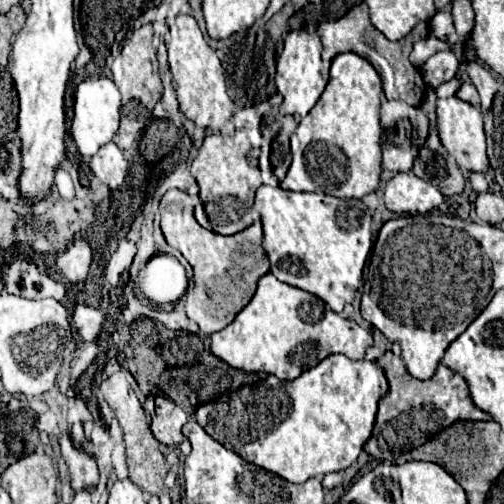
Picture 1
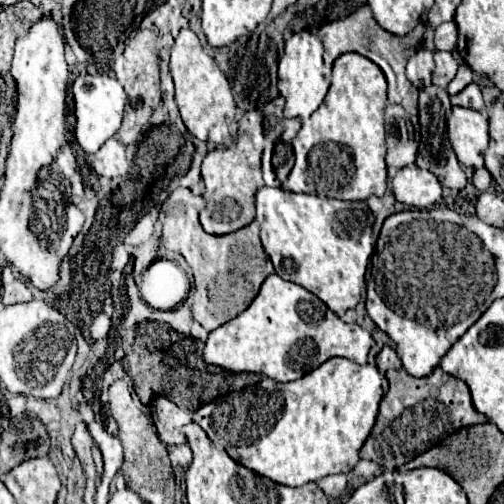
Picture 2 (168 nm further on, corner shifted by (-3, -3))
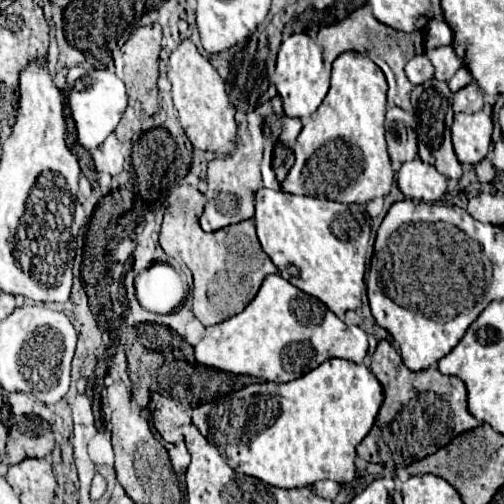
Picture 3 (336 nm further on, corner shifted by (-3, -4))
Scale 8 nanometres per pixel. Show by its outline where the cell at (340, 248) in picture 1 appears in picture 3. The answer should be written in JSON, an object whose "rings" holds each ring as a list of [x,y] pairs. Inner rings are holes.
{"rings":[[[260,188],[256,192],[256,230],[264,252],[270,256],[280,276],[302,292],[324,302],[336,316],[348,310],[356,310],[362,304],[362,294],[366,292],[364,272],[366,272],[366,250],[370,240],[372,220],[364,204],[340,204],[332,200],[320,200],[312,196],[294,196],[282,190]]]}

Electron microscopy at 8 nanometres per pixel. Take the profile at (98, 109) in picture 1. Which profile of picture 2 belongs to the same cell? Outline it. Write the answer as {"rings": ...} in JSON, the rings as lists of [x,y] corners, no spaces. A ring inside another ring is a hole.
{"rings":[[[78,75],[72,83],[72,95],[74,95],[74,113],[76,113],[76,141],[80,143],[80,147],[86,153],[96,153],[100,149],[100,145],[114,137],[120,129],[122,123],[122,115],[124,115],[124,107],[128,101],[128,95],[124,91],[124,87],[118,83],[116,77],[110,75]]]}

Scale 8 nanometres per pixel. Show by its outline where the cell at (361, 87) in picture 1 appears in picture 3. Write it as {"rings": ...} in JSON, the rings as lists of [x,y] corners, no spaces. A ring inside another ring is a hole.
{"rings":[[[344,52],[332,64],[332,86],[322,102],[322,108],[310,116],[310,122],[302,128],[298,136],[298,144],[294,148],[296,162],[282,182],[282,190],[290,194],[304,194],[344,202],[344,204],[366,204],[374,198],[382,198],[390,192],[394,182],[394,172],[390,168],[387,143],[385,138],[385,115],[387,105],[388,84],[384,72],[364,54]]]}

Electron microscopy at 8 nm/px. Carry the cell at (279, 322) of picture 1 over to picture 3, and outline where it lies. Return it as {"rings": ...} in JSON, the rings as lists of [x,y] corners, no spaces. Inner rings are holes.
{"rings":[[[270,274],[262,282],[262,288],[256,294],[256,298],[238,316],[232,316],[230,320],[224,320],[222,324],[214,324],[206,328],[206,336],[194,348],[196,360],[204,366],[218,368],[232,374],[248,374],[248,376],[256,376],[256,378],[278,382],[278,384],[296,380],[330,358],[344,358],[344,360],[360,364],[366,352],[368,352],[368,336],[362,328],[346,326],[318,298],[298,290],[280,274]]]}

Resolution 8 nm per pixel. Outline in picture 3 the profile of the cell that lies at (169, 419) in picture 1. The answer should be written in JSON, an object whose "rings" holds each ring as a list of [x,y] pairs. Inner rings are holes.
{"rings":[[[152,394],[152,424],[158,430],[158,434],[166,440],[166,442],[182,442],[184,436],[180,432],[182,424],[188,424],[190,418],[184,414],[184,410],[180,410],[170,398],[164,398],[160,394]]]}

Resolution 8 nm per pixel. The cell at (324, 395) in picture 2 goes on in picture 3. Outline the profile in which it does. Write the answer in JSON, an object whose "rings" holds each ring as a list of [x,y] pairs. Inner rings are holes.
{"rings":[[[330,358],[298,380],[286,384],[256,382],[234,394],[216,398],[192,412],[192,424],[210,444],[226,450],[228,464],[242,474],[254,476],[278,488],[312,486],[318,480],[336,480],[348,484],[356,478],[356,446],[374,426],[378,408],[384,400],[382,384],[364,364],[354,364],[342,358]]]}

